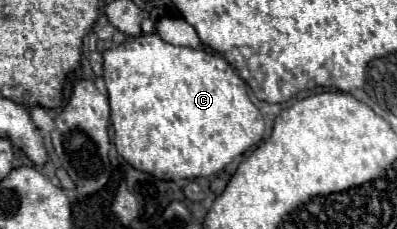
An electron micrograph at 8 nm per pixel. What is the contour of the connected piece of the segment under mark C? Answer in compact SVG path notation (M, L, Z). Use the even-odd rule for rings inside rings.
M141 34L115 50L103 52L105 84L111 104L113 144L117 154L135 170L159 180L211 177L223 171L239 154L255 146L265 130L261 112L249 100L245 86L229 62L205 50L173 46L157 34Z

